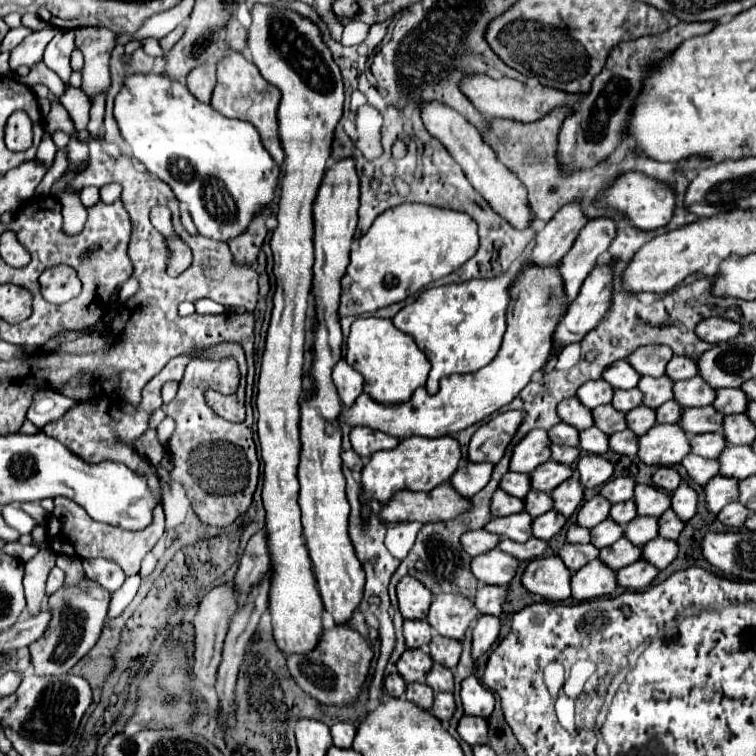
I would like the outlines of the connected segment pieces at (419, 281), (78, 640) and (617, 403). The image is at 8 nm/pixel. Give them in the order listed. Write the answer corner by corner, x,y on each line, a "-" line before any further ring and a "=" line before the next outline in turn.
400,204
380,214
370,230
350,252
350,264
342,276
338,316
376,312
378,308
404,302
424,286
458,270
476,252
476,222
464,212
428,204
=
84,578
74,588
60,588
52,598
48,598
48,608
52,610
52,626
42,638
30,644
30,660
38,676
66,674
82,656
86,656
102,634
110,604
110,592
96,582
=
632,388
632,390
614,390
614,398
612,398
610,404
616,410
620,410
620,412
628,412
634,406
642,404
642,394
640,394
638,388

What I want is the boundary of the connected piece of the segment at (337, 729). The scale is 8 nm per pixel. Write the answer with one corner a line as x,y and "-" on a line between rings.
340,722
340,724
334,724
330,728
330,734
332,734
334,746
338,746
338,748
350,748
352,740
356,736
356,728
350,722

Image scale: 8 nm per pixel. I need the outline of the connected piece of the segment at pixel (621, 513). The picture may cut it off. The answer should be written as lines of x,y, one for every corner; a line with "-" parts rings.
632,500
628,502
622,502
622,504
612,504
610,508
610,518
616,522
616,524
626,524
628,520
632,520
636,516
636,506

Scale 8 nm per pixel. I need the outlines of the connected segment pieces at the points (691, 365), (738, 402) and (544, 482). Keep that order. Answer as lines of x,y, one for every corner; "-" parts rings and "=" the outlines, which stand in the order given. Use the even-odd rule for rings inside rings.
672,356
672,362
666,364
666,376
670,380
686,380
686,378
694,378
696,376
696,362
690,358
680,358
680,356
=
724,388
724,390
716,390
716,398
712,402
712,406
720,412
720,414
740,414
744,412
744,406
748,404
748,398
744,398
744,392
740,388
=
548,460
530,474
530,486
532,486
532,490
540,490
540,492
550,494
550,490
554,490
560,482
568,480
570,476
572,476
570,466
560,466
558,462

